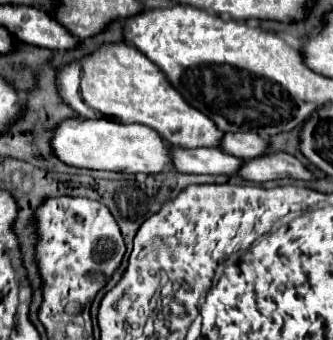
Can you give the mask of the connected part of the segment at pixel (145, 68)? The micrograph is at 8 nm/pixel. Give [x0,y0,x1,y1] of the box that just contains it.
[58,45,224,149]

